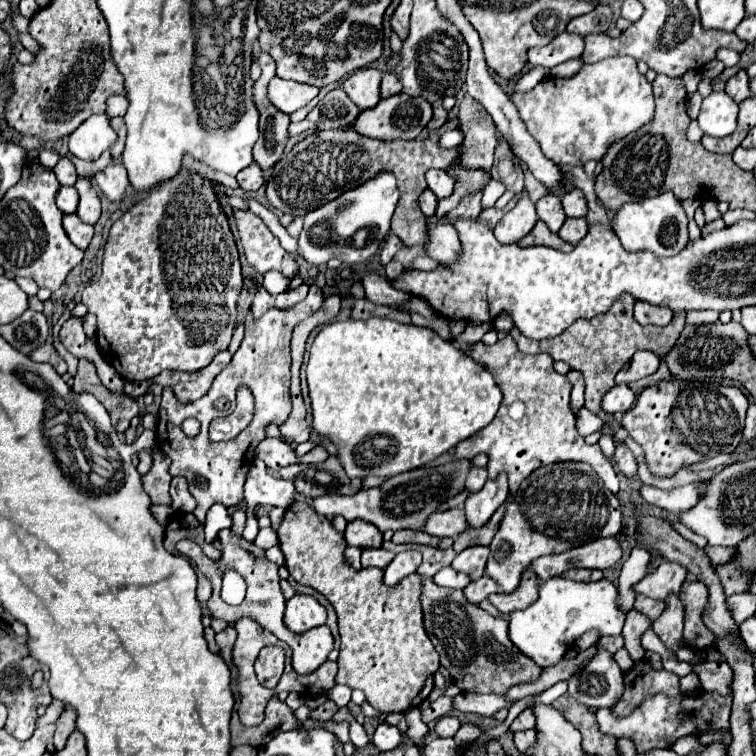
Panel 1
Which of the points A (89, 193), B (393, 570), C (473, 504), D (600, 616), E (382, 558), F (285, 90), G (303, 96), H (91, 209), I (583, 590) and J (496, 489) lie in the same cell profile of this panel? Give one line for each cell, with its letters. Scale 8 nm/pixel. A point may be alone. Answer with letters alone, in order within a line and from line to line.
A H
B
C J
D I
E
F G

